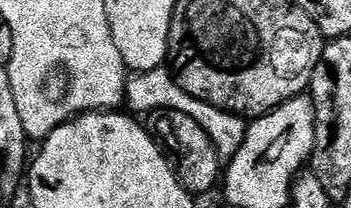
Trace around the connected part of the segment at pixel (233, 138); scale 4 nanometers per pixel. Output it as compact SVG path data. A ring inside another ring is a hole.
M165 66L134 75L126 83L126 103L133 109L139 112L147 112L147 114L159 110L173 110L187 113L191 116L191 120L199 120L203 132L207 132L207 136L211 136L211 140L217 145L217 155L223 160L233 158L239 152L239 148L245 139L247 122L242 115L217 109L206 101L191 97L177 82L176 75Z

